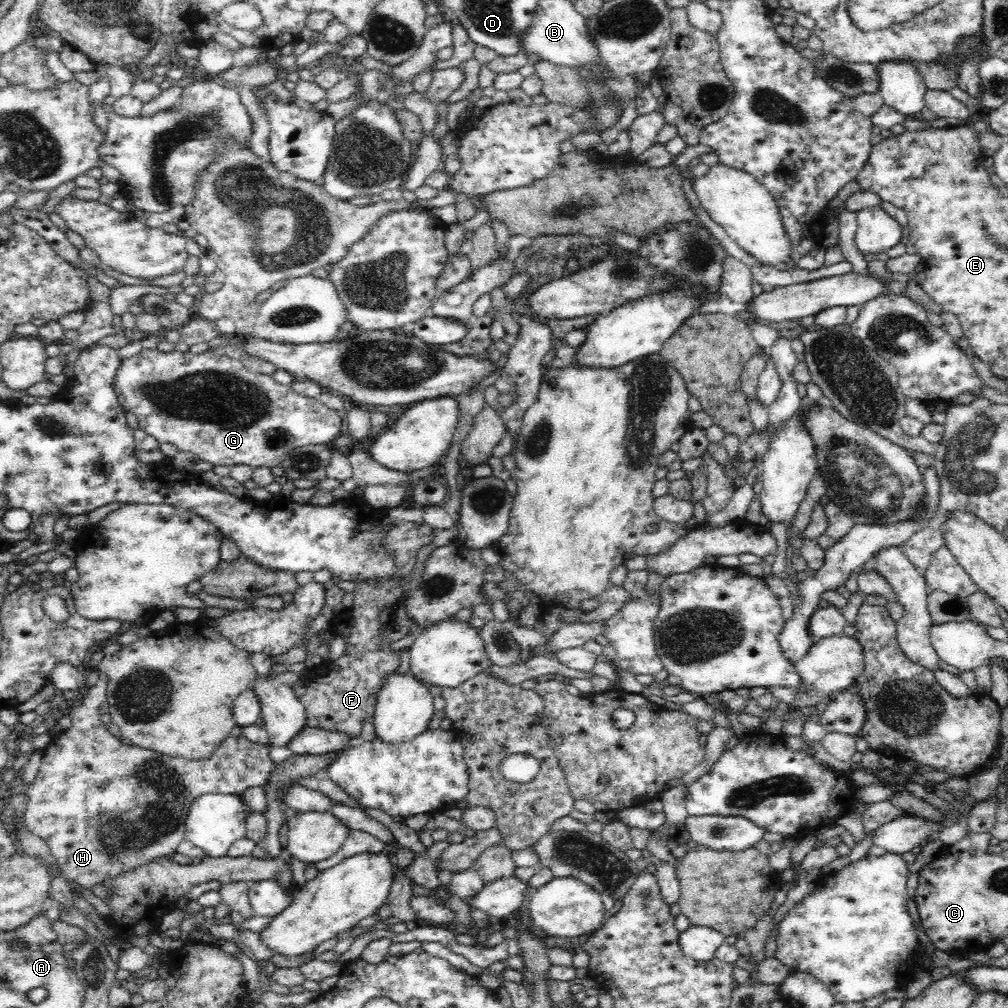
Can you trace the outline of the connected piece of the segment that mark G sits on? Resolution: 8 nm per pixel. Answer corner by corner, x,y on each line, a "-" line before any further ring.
214,348
201,354
190,351
162,352
142,349
130,357
125,355
115,376
116,390
124,396
123,409
136,415
138,426
158,443
170,443
179,451
192,452
214,467
247,465
258,467
280,466
294,448
310,444
330,445
345,429
344,416
322,404
319,399
308,398
290,385
280,384
269,374
248,370
240,360
218,355

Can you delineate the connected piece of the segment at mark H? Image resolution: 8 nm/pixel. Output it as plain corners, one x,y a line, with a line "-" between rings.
103,679
98,687
90,687
85,696
79,697
73,704
68,706
69,716
71,718
71,725
63,729
60,733
52,737
51,742
44,748
44,756
42,756
42,764
40,770
30,786
26,786
23,790
28,797
28,804
24,812
24,821
29,830
36,836
44,839
51,850
52,856
56,858
59,864
61,874
67,882
74,882
78,884
81,890
76,890
78,895
82,895
84,890
92,890
96,884
102,884
104,880
112,880
120,874
132,872
144,864
156,862
158,858
166,858
170,854
174,855
176,847
180,842
185,840
185,818
188,816
188,811
192,801
203,794
233,794
242,797
244,791
251,786
263,786
268,780
270,772
272,772
275,762
270,759
269,747
270,745
258,744
257,742
250,742
242,735
239,737
227,736
217,747
212,751
212,754
203,759
186,759
182,757
172,757
166,754
157,753
154,750
140,748
138,746
122,744
118,737
114,737
107,729
106,725
100,720
100,705
107,702
108,690
104,686

